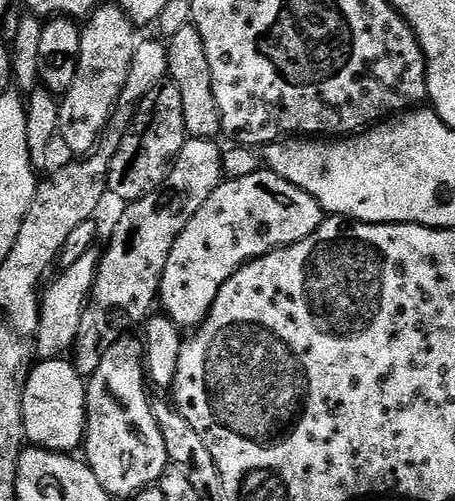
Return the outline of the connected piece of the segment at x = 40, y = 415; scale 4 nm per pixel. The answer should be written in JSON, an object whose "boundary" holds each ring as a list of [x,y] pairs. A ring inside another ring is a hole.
{"boundary":[[[65,357],[39,361],[31,370],[24,388],[24,428],[26,440],[39,450],[74,452],[83,445],[86,434],[87,383]]]}

